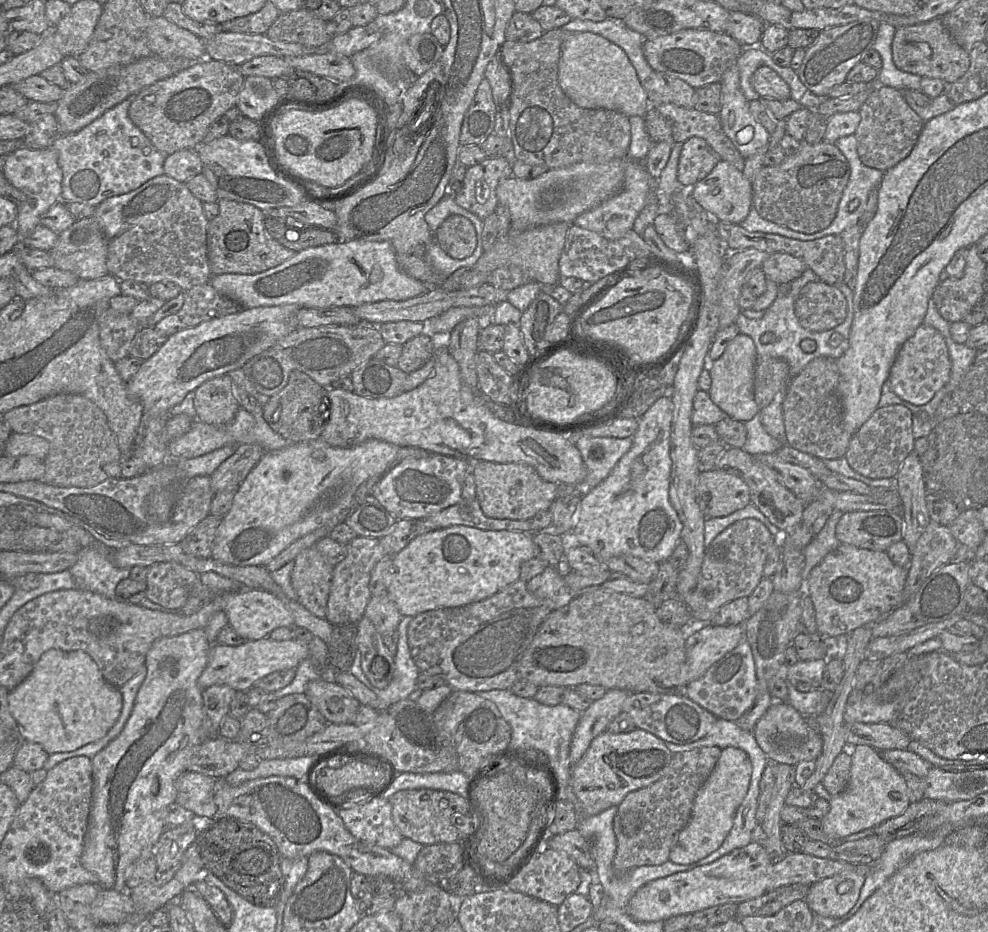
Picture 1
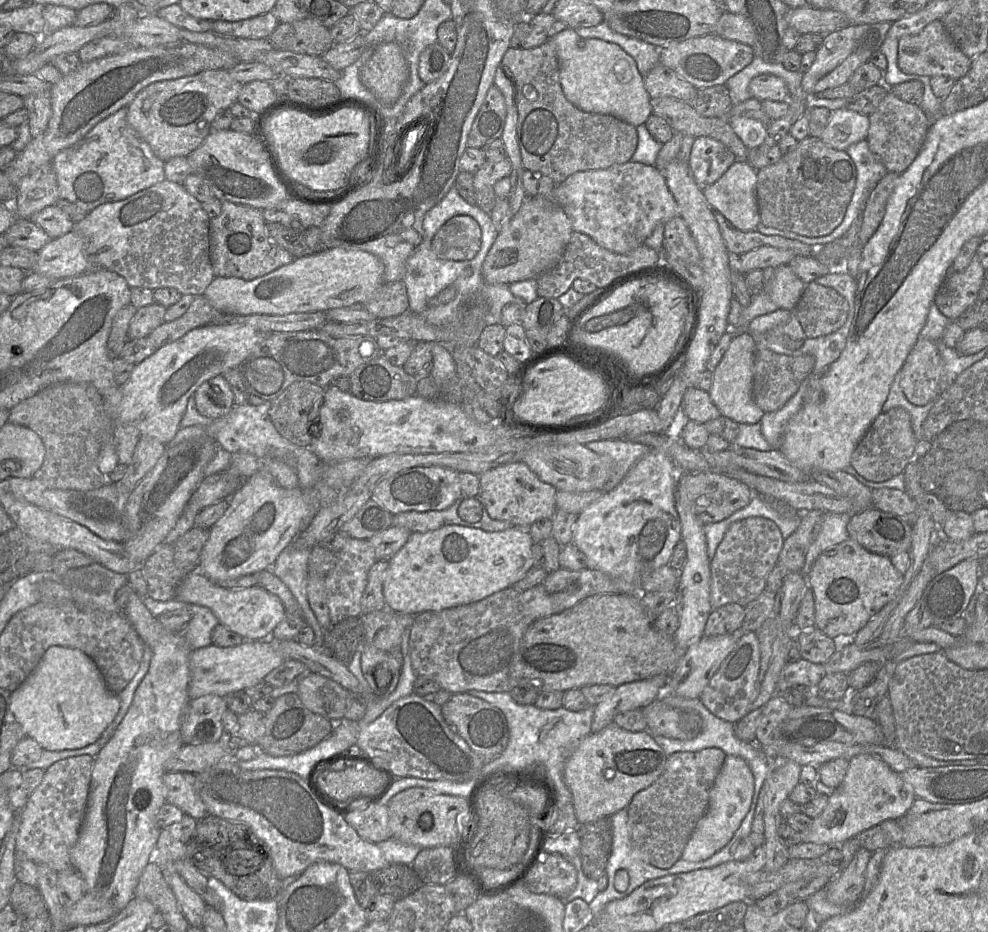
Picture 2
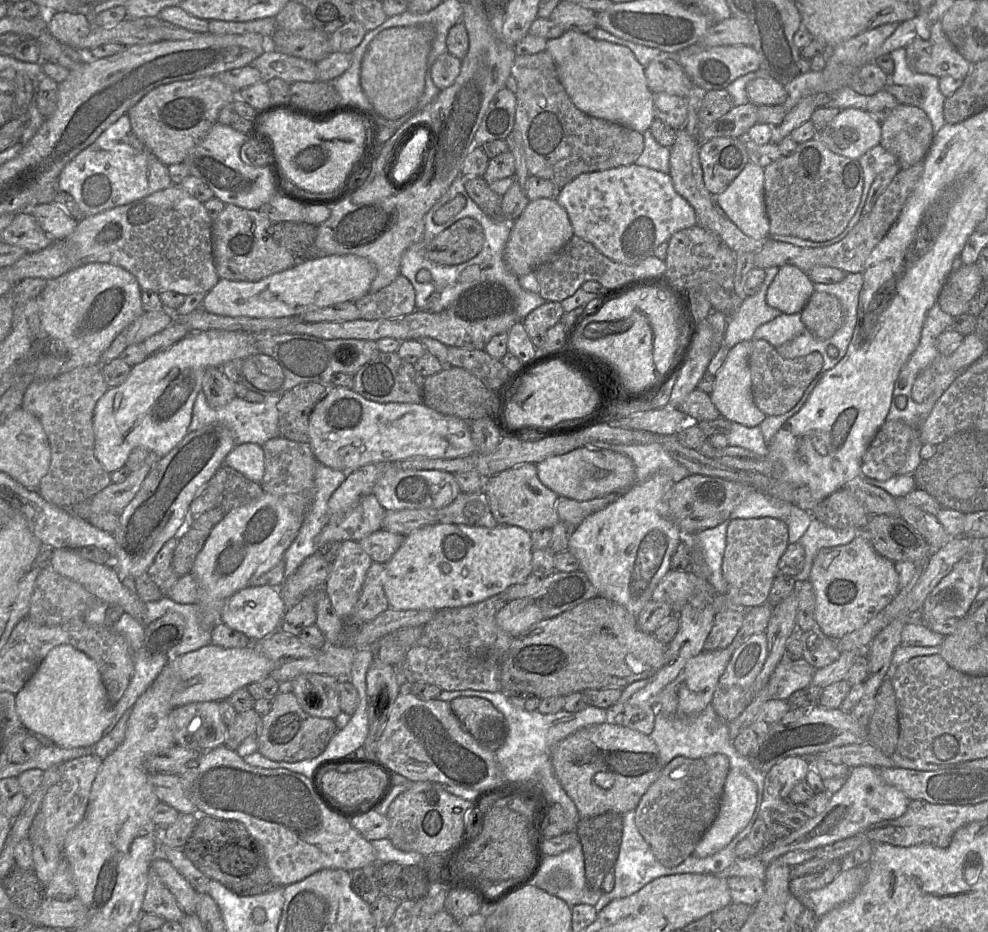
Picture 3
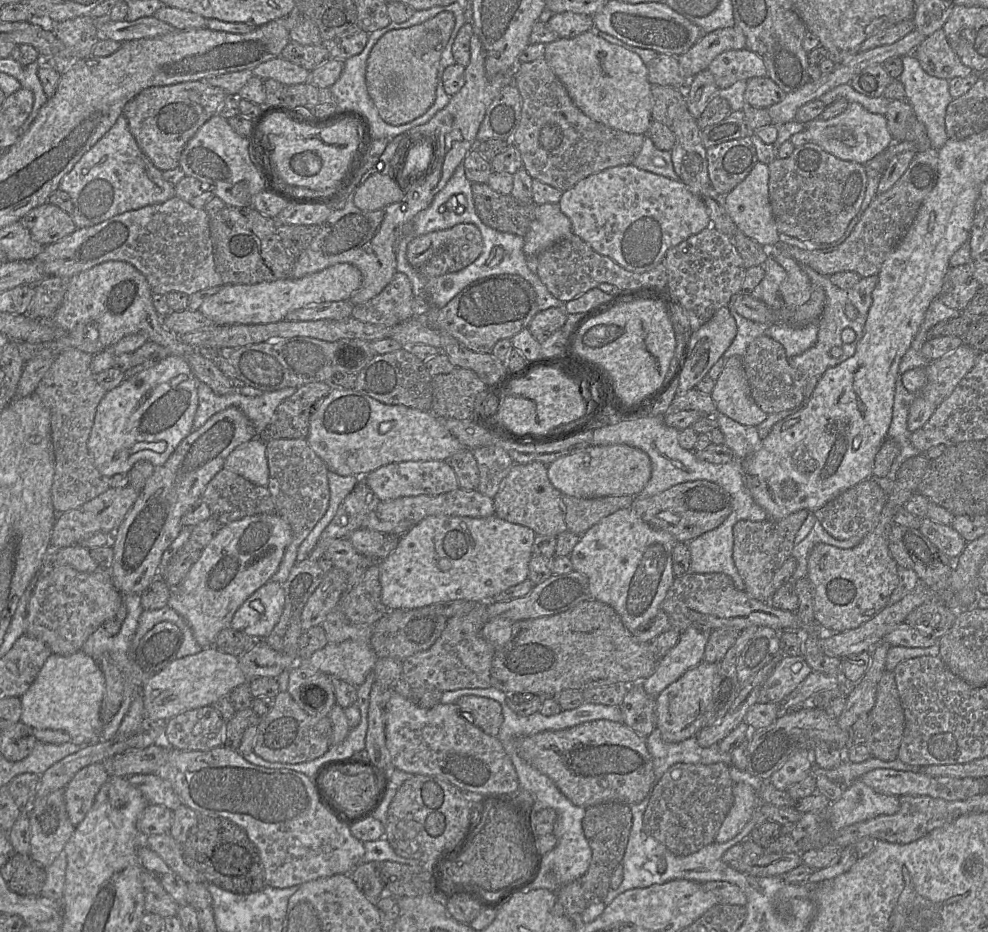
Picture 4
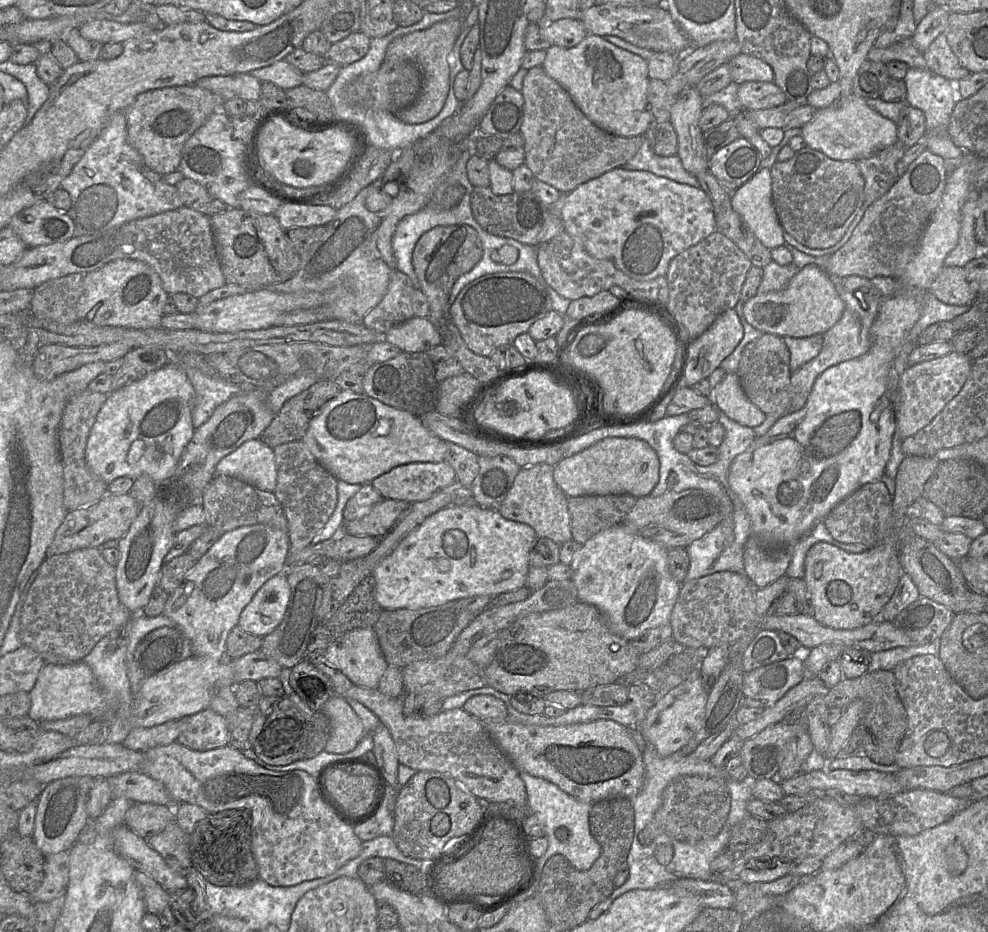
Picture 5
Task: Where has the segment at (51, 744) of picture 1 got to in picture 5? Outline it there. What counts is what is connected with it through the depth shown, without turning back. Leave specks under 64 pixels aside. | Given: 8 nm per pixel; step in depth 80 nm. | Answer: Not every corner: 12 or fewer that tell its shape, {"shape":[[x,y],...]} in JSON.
{"shape":[[84,661],[45,664],[29,696],[37,722],[107,712]]}

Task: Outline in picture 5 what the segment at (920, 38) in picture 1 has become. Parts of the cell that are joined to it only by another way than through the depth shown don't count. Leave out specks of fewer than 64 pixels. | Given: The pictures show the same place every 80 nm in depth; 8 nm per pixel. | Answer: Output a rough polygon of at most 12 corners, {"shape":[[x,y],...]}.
{"shape":[[944,33],[923,53],[927,69],[950,82],[971,73]]}

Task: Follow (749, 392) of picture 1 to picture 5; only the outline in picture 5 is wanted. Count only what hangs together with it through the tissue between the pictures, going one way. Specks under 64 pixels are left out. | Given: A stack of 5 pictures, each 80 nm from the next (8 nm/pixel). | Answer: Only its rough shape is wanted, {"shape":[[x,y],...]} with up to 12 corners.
{"shape":[[736,372],[712,389],[719,413],[751,428],[766,414],[745,395]]}

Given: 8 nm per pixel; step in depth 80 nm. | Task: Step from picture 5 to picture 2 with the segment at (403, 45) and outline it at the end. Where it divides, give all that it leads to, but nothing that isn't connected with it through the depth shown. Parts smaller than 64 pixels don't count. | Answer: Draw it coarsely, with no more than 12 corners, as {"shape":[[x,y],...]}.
{"shape":[[396,42],[368,46],[374,53],[360,80],[381,104],[392,105],[409,78]]}

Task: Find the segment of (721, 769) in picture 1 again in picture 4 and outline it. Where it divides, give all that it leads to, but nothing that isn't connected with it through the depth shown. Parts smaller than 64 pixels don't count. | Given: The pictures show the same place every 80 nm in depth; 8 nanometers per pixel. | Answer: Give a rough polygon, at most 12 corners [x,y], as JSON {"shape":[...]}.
{"shape":[[733,783],[733,805],[715,842],[736,837],[748,823],[759,796],[748,784]]}

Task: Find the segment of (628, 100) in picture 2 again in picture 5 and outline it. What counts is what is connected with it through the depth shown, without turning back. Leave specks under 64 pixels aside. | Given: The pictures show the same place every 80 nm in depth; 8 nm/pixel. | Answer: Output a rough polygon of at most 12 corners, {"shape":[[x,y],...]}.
{"shape":[[592,33],[542,65],[594,125],[645,135],[646,60]]}

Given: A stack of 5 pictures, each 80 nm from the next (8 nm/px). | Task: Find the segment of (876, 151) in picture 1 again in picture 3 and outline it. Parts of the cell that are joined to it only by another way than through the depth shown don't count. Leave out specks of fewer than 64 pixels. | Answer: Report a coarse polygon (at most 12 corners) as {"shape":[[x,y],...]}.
{"shape":[[899,103],[879,145],[902,169],[923,161],[933,137],[924,110]]}

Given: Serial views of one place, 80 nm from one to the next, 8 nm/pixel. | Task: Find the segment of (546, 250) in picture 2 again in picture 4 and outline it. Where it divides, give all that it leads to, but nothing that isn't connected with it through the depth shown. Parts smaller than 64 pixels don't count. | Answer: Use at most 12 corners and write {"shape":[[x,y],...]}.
{"shape":[[558,204],[537,205],[523,237],[526,258],[571,233]]}

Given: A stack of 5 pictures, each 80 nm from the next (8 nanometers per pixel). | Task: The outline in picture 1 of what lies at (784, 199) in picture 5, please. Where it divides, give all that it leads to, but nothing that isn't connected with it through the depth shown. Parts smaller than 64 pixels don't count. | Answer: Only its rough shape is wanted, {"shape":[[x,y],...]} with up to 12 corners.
{"shape":[[804,140],[752,181],[759,215],[814,234],[834,220],[844,154]]}

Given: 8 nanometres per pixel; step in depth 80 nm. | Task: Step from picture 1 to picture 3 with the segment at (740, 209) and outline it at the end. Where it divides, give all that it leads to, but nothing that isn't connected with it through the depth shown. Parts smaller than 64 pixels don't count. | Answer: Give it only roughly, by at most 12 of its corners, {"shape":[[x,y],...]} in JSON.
{"shape":[[763,167],[714,200],[745,235],[770,238]]}

